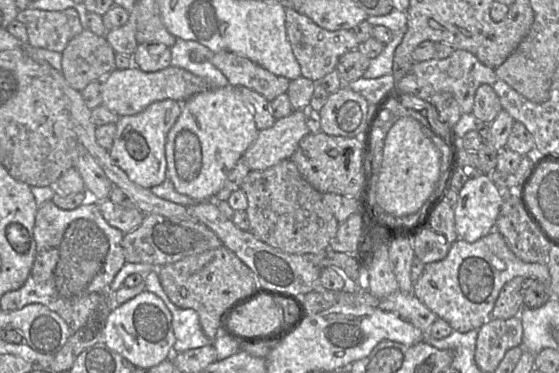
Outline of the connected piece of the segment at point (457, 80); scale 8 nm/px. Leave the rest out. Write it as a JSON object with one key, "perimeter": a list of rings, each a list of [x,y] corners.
{"perimeter":[[[457,49],[444,59],[432,59],[428,61],[415,62],[411,73],[419,80],[431,85],[436,92],[450,92],[458,102],[462,114],[471,113],[476,90],[482,84],[492,86],[498,79],[494,69],[484,65],[472,53]]]}

